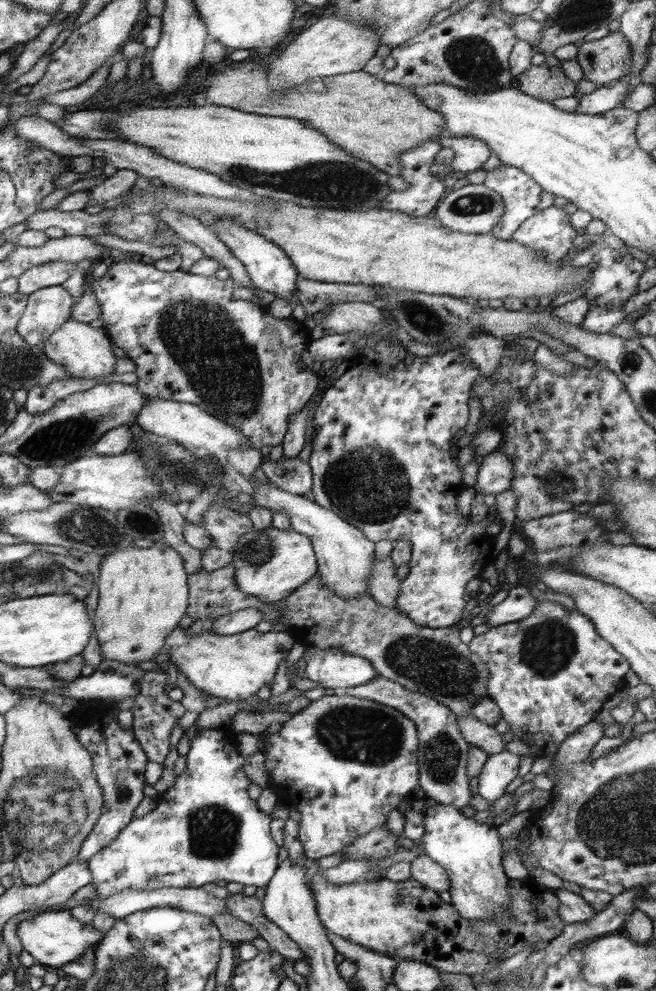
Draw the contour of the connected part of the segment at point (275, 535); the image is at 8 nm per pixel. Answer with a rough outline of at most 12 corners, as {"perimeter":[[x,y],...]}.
{"perimeter":[[274,526],[242,535],[235,585],[271,606],[317,572],[311,540]]}

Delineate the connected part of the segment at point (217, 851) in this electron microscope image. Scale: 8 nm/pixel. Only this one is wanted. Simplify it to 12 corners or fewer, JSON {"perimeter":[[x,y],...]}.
{"perimeter":[[194,725],[186,770],[88,860],[98,897],[266,888],[271,815],[237,732]]}

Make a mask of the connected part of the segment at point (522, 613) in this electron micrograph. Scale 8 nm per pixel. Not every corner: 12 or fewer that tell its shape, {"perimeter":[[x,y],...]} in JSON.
{"perimeter":[[518,584],[482,613],[495,627],[530,616],[537,598]]}

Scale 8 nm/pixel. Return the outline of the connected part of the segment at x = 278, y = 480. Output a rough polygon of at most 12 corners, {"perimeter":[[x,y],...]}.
{"perimeter":[[298,457],[264,459],[264,476],[280,490],[312,490],[310,463]]}

